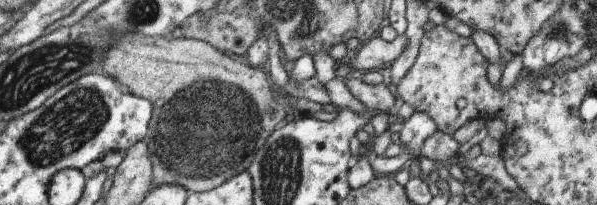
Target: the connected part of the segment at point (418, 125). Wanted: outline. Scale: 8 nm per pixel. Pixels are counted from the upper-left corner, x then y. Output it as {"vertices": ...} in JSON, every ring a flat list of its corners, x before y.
{"vertices":[[414,112,406,122,402,122,400,134,394,136,394,142,404,148,404,144,410,150,420,150,422,142,436,132,436,122,424,112]]}

